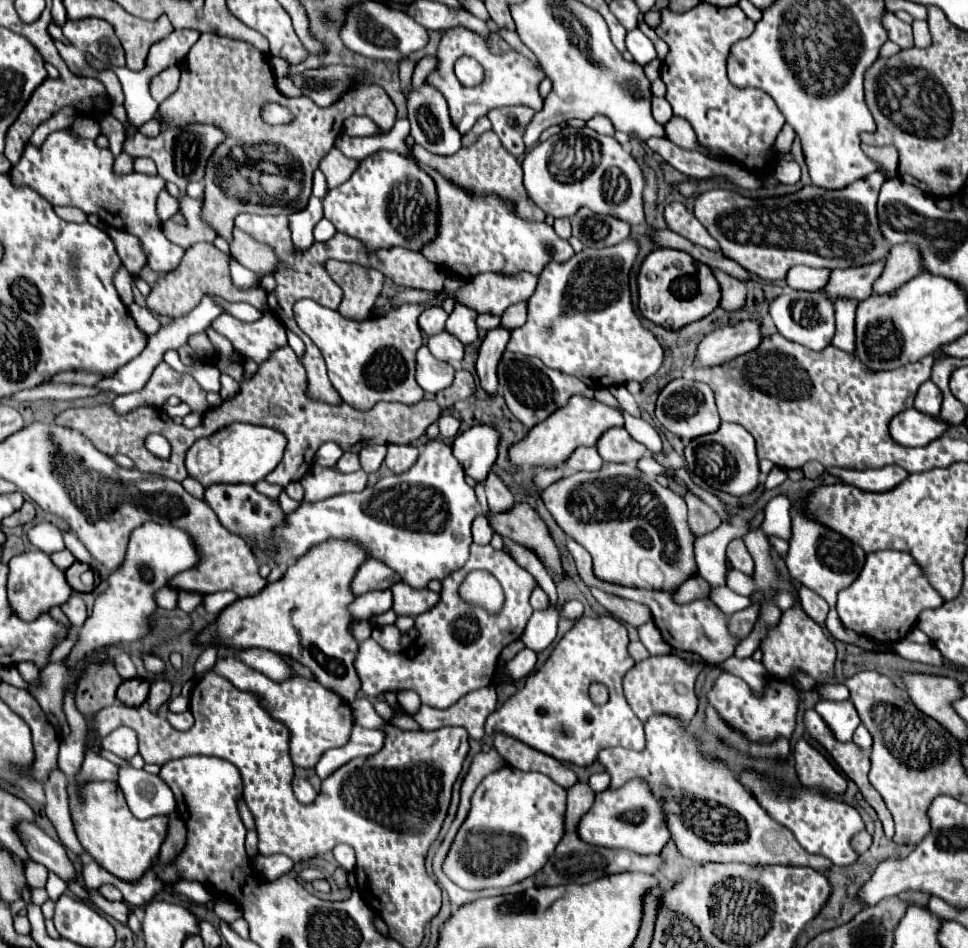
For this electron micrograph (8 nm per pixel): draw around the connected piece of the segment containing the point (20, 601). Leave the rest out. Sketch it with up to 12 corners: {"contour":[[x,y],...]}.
{"contour":[[48,554],[10,560],[8,600],[22,620],[72,594]]}

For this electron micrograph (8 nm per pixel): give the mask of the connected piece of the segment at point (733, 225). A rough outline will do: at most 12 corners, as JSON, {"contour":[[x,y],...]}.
{"contour":[[874,172],[838,192],[742,198],[694,216],[762,280],[886,258]]}

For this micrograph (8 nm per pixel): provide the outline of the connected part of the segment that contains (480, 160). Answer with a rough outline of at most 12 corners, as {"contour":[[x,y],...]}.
{"contour":[[488,130],[452,156],[412,152],[454,184],[496,192],[524,220],[546,214],[528,198],[522,166]]}

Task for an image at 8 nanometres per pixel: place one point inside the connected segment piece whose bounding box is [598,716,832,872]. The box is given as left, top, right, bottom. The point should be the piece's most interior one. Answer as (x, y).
(713, 818)

